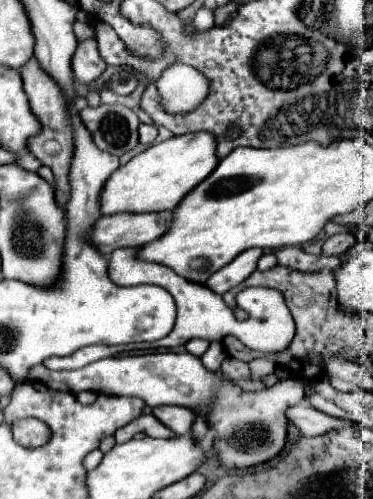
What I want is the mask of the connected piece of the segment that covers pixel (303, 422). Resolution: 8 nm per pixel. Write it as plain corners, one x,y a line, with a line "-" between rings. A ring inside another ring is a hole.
296,404
286,412
288,420
292,424
298,426
298,430
304,436
320,436
326,434
330,430
340,430
344,426
350,426
350,422
340,420
340,418
332,418
312,406
304,406
304,404

